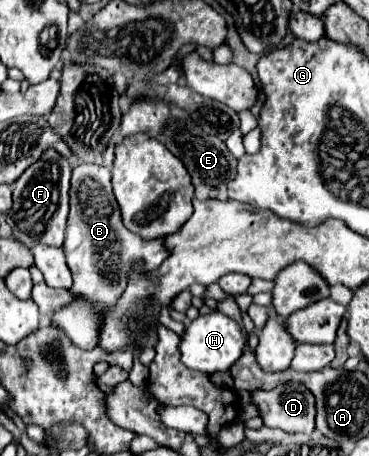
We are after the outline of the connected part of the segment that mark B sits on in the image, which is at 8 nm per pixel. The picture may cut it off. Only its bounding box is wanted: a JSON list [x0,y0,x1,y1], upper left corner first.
[50,164,168,350]

